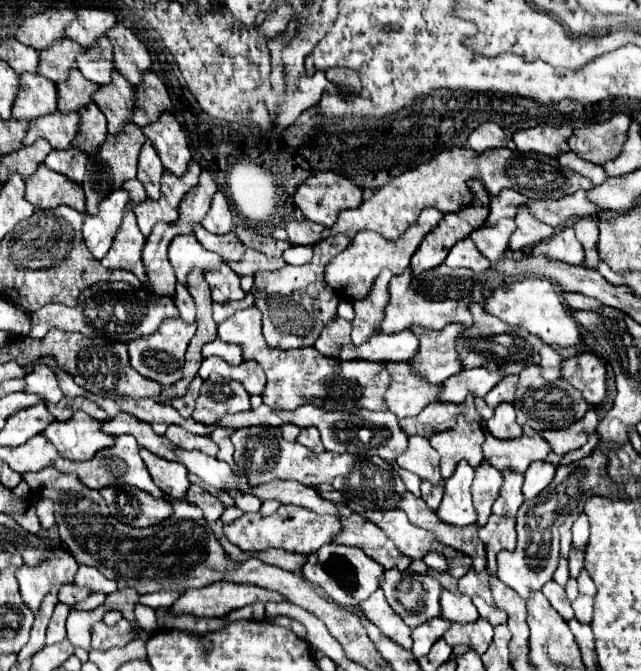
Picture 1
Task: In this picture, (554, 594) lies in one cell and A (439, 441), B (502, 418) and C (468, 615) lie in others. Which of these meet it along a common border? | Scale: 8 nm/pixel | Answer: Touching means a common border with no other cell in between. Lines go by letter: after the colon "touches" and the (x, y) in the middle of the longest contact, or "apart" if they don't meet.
A: apart
B: apart
C: apart

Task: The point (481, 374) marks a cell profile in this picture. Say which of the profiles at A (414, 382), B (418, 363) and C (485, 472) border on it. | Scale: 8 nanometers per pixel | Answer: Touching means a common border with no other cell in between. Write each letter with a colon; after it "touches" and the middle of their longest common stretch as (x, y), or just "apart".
A: touches (439, 393)
B: touches (451, 376)
C: apart

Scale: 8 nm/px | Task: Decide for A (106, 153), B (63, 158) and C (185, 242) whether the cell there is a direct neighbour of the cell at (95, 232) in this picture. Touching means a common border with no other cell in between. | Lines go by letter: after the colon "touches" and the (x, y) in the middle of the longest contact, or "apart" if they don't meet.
A: touches (98, 203)
B: apart
C: apart

